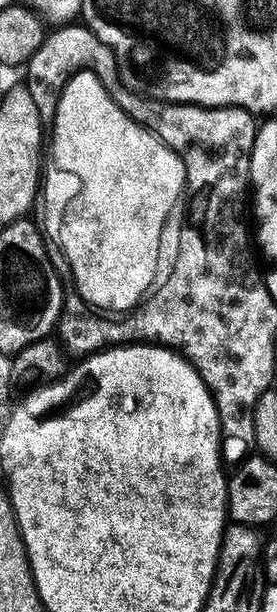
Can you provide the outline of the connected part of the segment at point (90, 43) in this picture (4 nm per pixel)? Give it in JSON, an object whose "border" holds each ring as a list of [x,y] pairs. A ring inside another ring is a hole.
{"border":[[[59,25],[43,38],[41,49],[25,64],[27,79],[25,85],[33,102],[37,105],[37,114],[44,125],[55,121],[55,110],[63,87],[71,76],[79,71],[93,71],[105,85],[109,97],[121,105],[121,109],[133,121],[142,127],[154,131],[164,143],[168,143],[177,154],[183,156],[187,173],[195,169],[225,169],[239,165],[241,169],[250,166],[254,139],[257,130],[256,116],[244,107],[201,107],[193,103],[169,103],[152,101],[142,94],[131,91],[115,70],[115,55],[86,25]]]}

